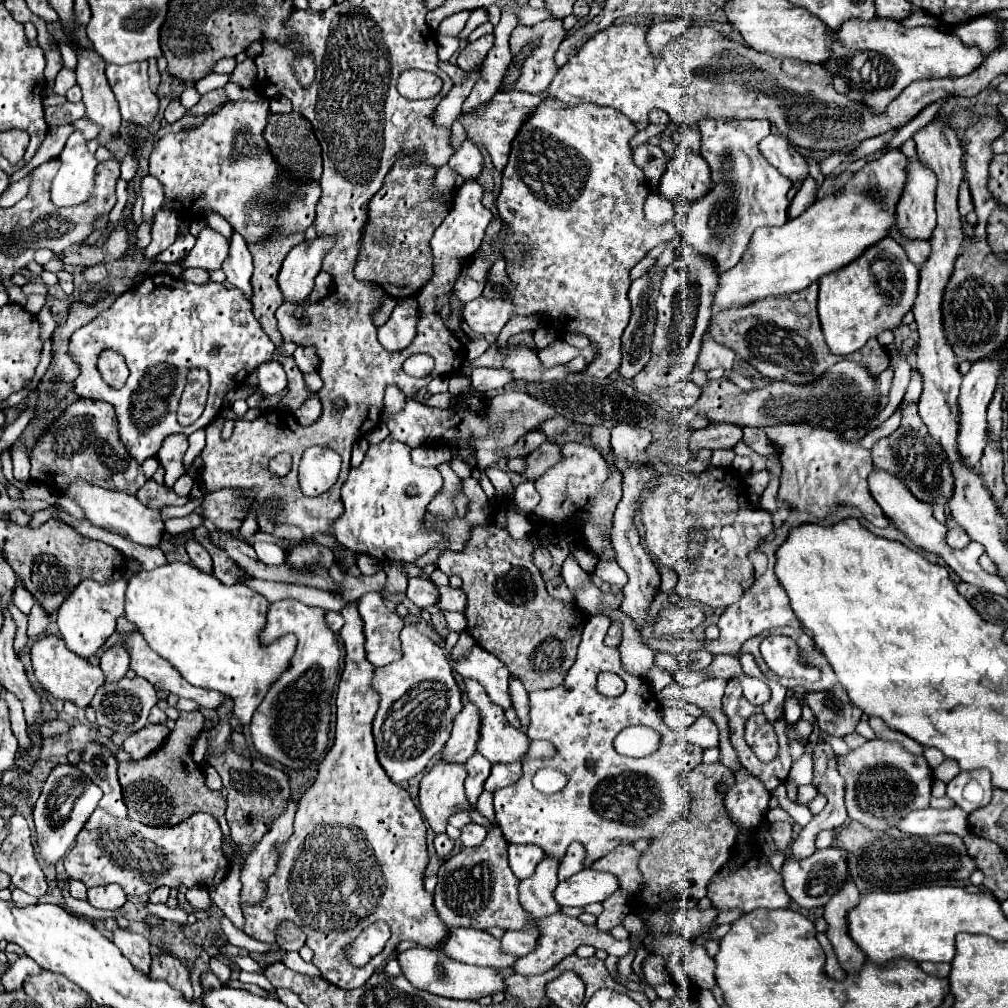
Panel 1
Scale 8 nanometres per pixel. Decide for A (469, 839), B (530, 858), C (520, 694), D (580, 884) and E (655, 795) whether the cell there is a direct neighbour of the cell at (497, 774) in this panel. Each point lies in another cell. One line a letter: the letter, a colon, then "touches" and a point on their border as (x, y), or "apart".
A: apart
B: apart
C: apart
D: apart
E: touches (514, 783)

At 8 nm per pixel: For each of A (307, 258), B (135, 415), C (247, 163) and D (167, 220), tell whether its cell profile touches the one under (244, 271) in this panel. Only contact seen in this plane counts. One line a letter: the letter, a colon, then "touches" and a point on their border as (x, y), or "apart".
A: apart
B: touches (238, 289)
C: touches (241, 235)
D: apart

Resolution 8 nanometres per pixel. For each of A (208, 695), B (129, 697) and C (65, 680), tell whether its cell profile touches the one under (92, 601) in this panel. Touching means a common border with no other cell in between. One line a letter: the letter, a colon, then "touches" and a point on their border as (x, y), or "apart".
A: touches (100, 647)
B: apart
C: touches (70, 649)

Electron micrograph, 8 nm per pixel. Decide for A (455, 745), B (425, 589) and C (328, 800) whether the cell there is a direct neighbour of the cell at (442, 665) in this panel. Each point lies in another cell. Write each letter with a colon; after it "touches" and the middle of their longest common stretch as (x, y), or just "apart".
A: touches (452, 728)
B: apart
C: touches (373, 734)

